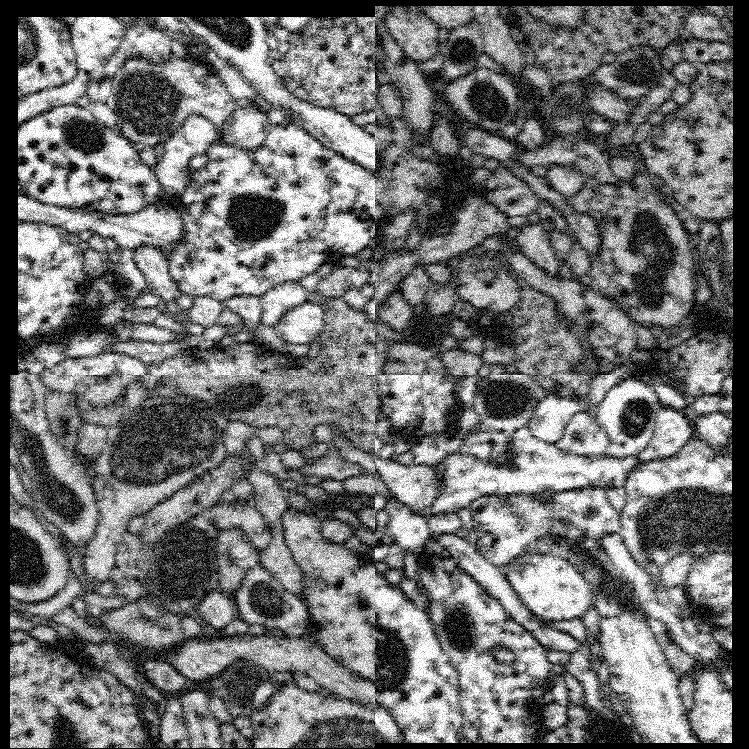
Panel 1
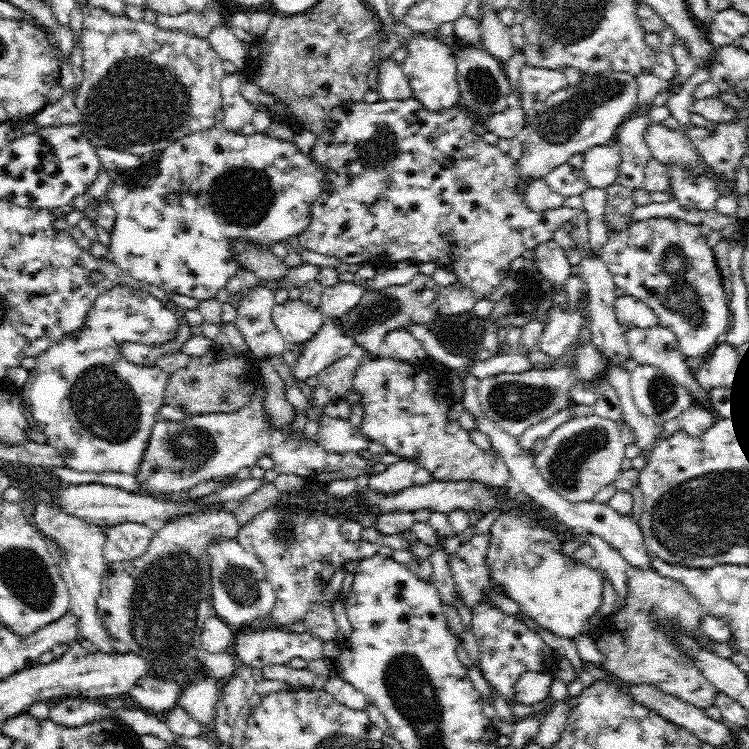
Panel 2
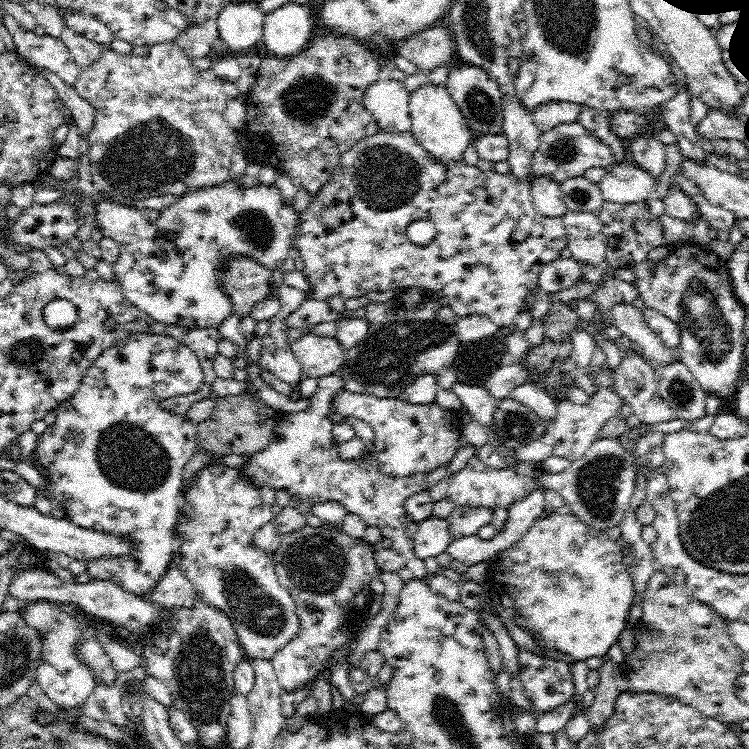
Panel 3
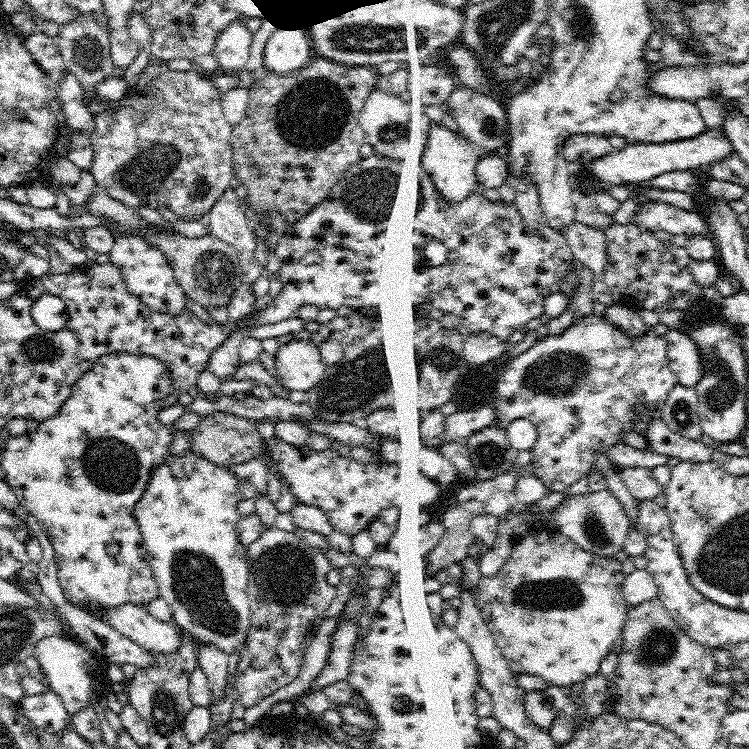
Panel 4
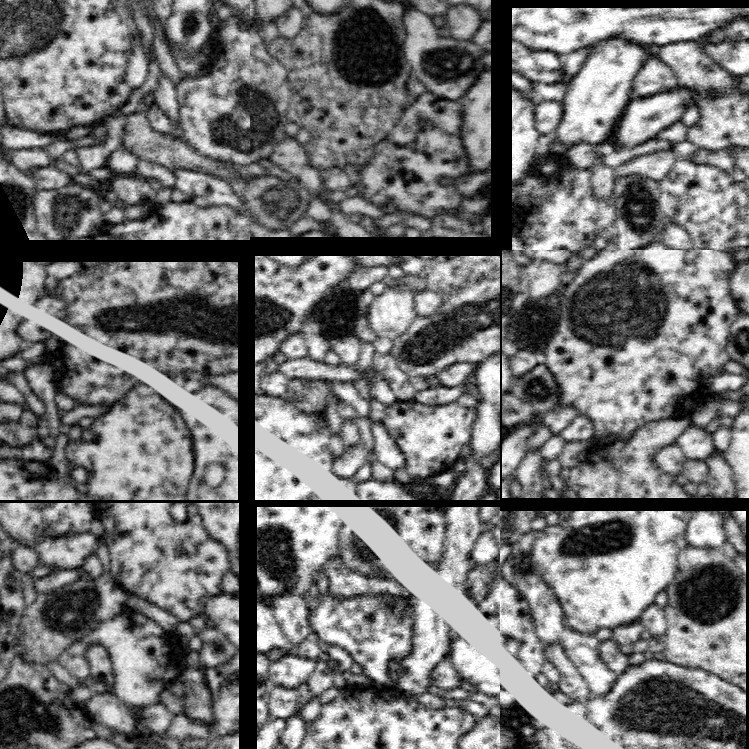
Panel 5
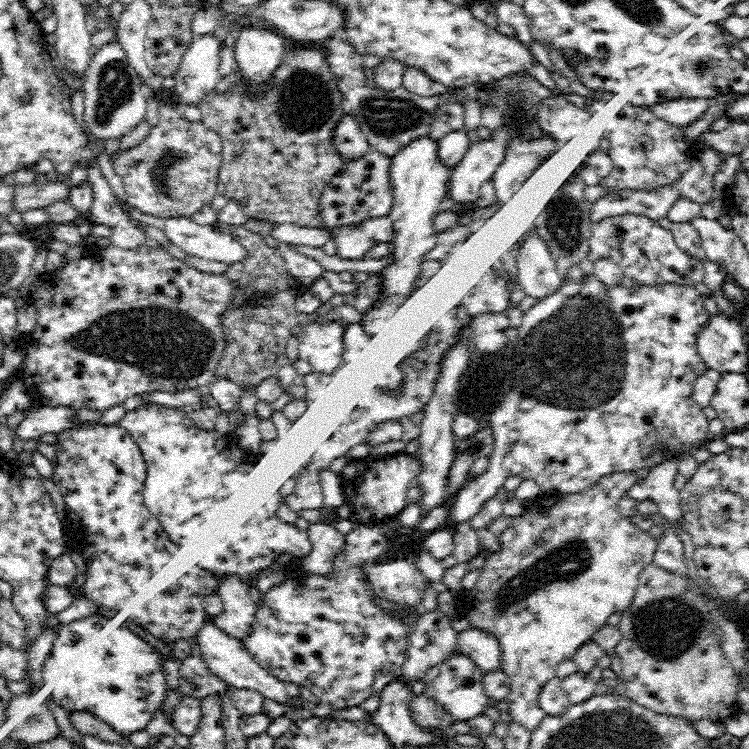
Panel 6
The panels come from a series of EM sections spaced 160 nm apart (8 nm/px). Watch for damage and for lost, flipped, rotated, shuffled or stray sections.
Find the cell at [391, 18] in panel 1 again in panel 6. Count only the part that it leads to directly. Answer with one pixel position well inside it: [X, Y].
[419, 180]

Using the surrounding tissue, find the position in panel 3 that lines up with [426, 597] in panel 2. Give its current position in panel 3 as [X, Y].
[460, 625]

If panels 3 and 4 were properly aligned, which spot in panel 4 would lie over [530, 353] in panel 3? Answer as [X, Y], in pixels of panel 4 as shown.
[533, 378]

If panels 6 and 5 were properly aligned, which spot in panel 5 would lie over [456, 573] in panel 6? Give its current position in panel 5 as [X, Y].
[500, 530]

